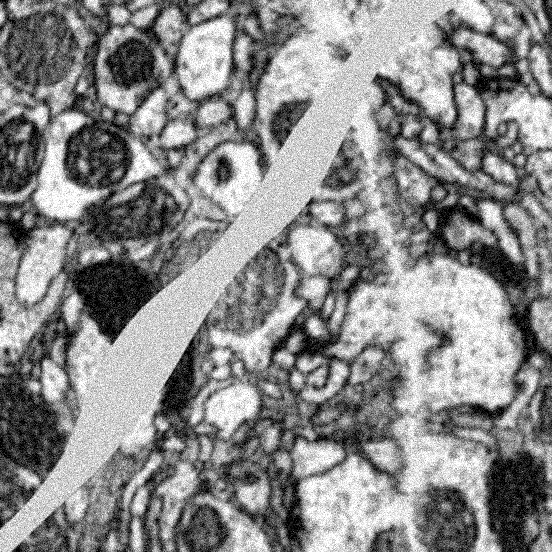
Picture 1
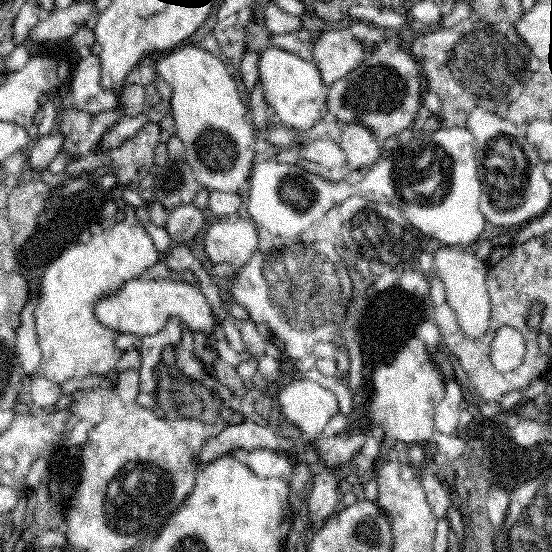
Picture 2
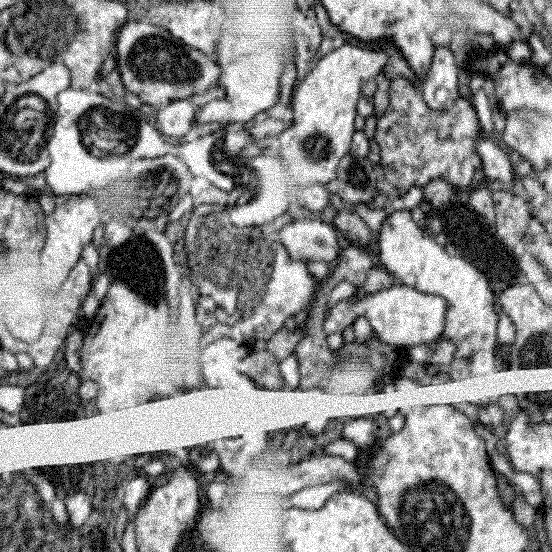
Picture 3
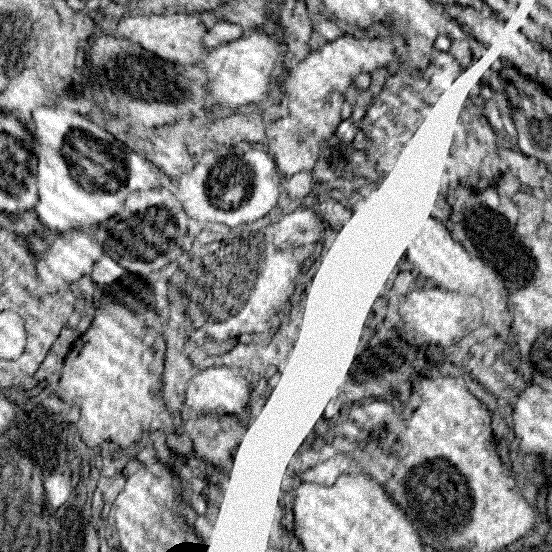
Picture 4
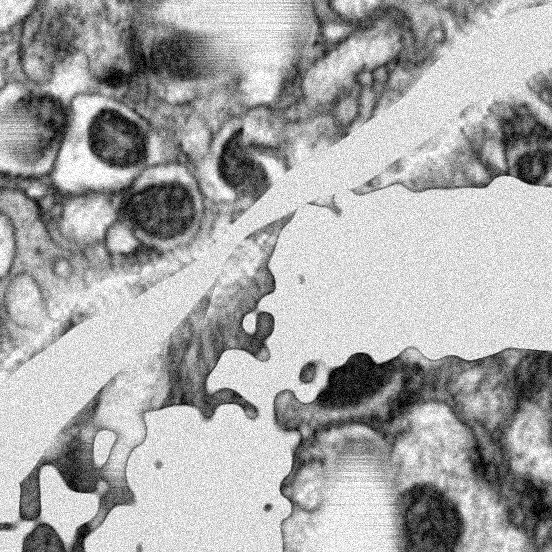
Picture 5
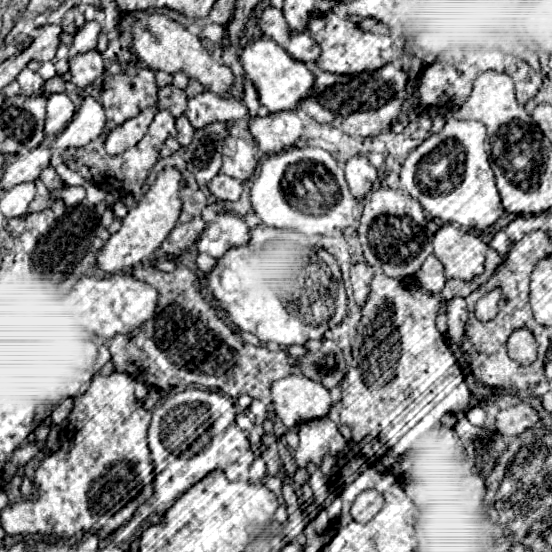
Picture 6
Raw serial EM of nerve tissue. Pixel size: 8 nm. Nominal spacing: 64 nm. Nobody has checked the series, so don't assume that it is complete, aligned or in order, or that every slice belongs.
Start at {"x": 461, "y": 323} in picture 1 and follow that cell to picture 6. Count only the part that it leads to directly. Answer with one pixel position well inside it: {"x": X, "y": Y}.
{"x": 148, "y": 225}

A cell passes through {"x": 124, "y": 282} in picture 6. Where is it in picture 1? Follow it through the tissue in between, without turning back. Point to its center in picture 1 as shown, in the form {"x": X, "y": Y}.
{"x": 377, "y": 315}

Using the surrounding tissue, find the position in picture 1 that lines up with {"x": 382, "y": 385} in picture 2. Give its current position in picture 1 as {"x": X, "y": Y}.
{"x": 170, "y": 390}

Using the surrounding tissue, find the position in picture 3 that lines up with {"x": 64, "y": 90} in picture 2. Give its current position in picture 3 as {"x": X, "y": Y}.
{"x": 467, "y": 83}

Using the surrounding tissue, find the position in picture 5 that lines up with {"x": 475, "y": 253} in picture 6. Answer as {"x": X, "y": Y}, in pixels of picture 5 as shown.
{"x": 73, "y": 210}

